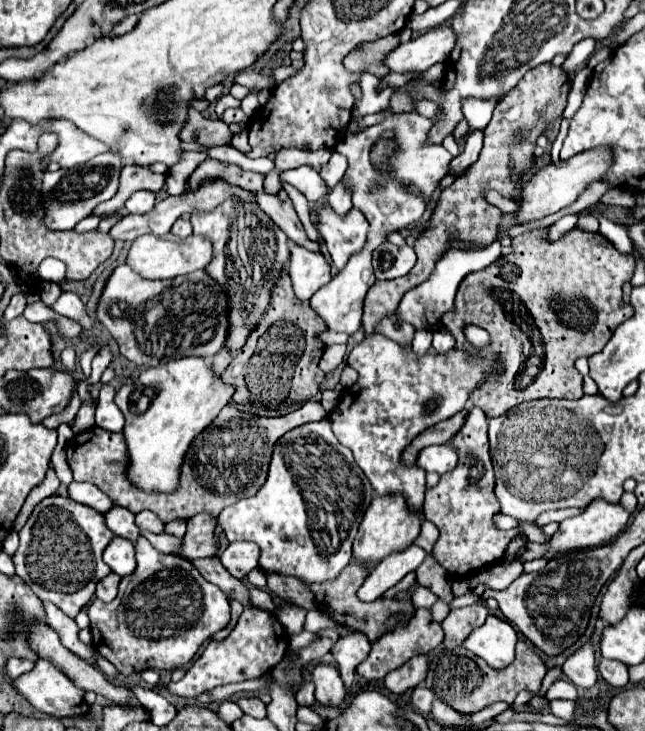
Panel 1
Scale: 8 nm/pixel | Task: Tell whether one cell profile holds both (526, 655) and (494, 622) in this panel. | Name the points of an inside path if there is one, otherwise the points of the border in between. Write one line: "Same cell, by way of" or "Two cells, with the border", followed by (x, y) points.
Two cells, with the border (463, 646), (471, 651), (471, 653), (484, 659), (490, 668), (501, 670), (515, 662), (518, 640)

